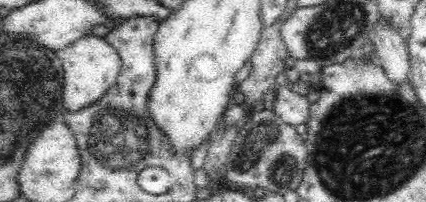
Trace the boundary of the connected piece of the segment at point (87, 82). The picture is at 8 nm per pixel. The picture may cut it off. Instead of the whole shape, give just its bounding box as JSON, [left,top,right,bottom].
[60,36,122,114]

